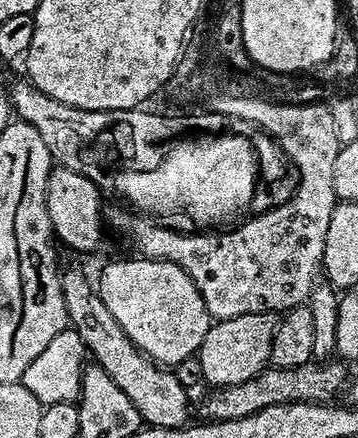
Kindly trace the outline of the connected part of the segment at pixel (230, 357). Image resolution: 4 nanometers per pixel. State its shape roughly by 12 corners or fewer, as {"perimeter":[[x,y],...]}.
{"perimeter":[[276,317],[217,320],[197,353],[216,389],[268,367]]}

